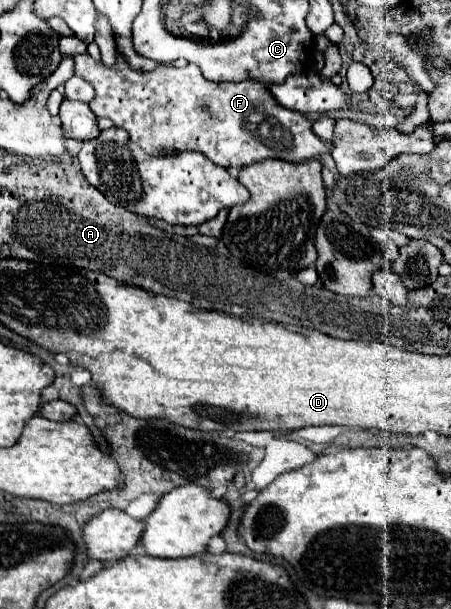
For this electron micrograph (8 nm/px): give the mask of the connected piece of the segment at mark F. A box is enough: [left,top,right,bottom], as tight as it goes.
[75,51,329,169]

